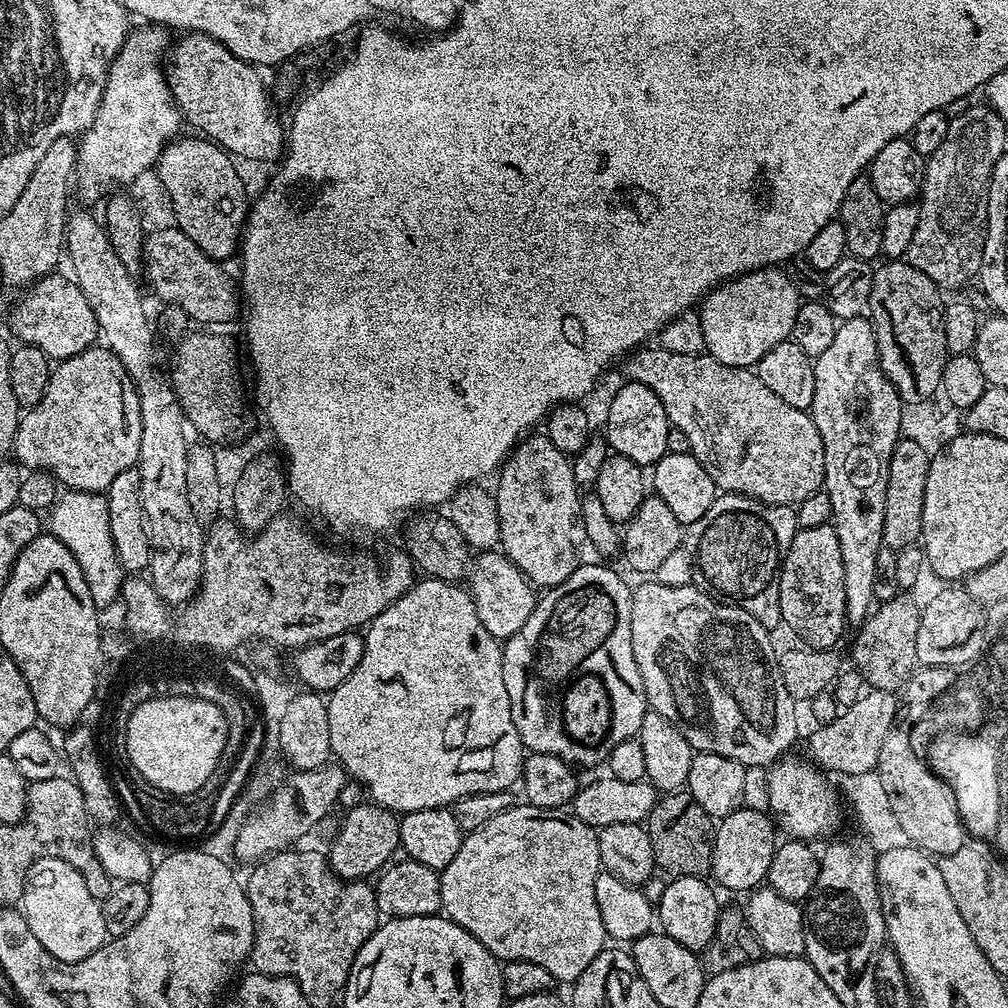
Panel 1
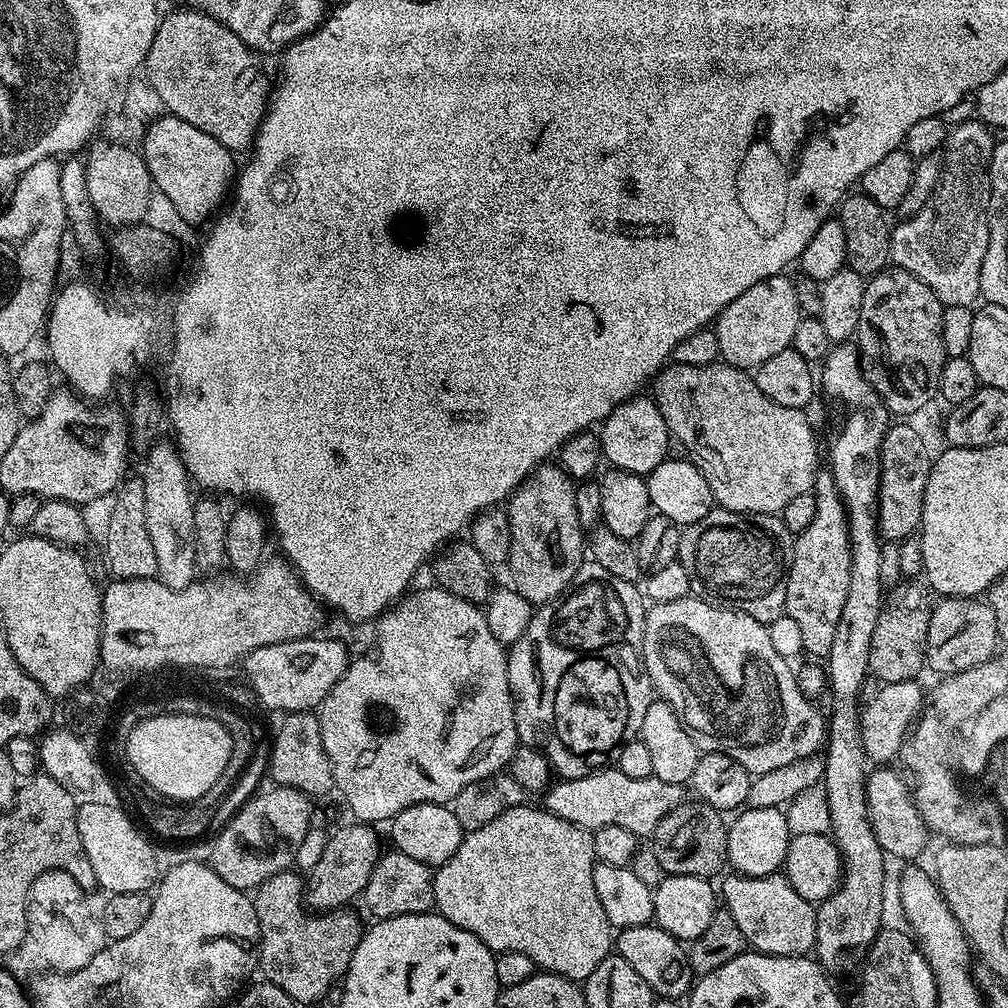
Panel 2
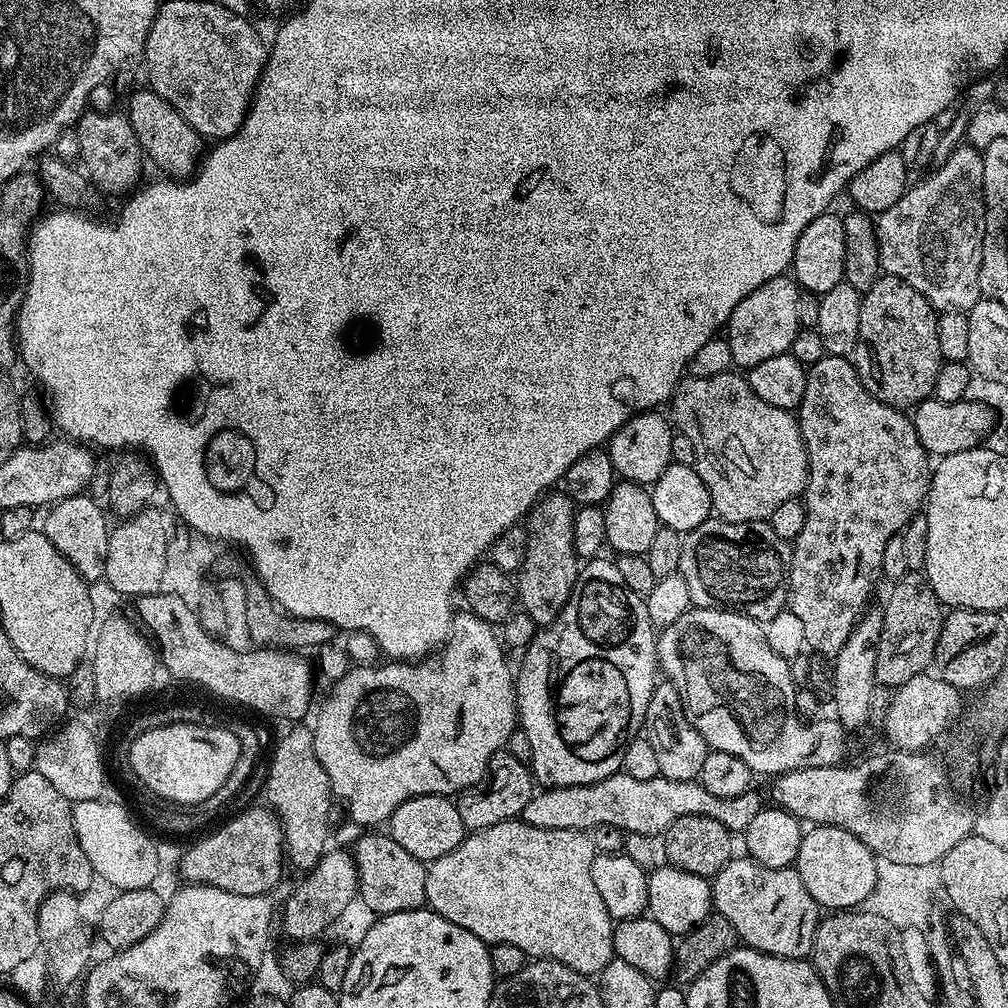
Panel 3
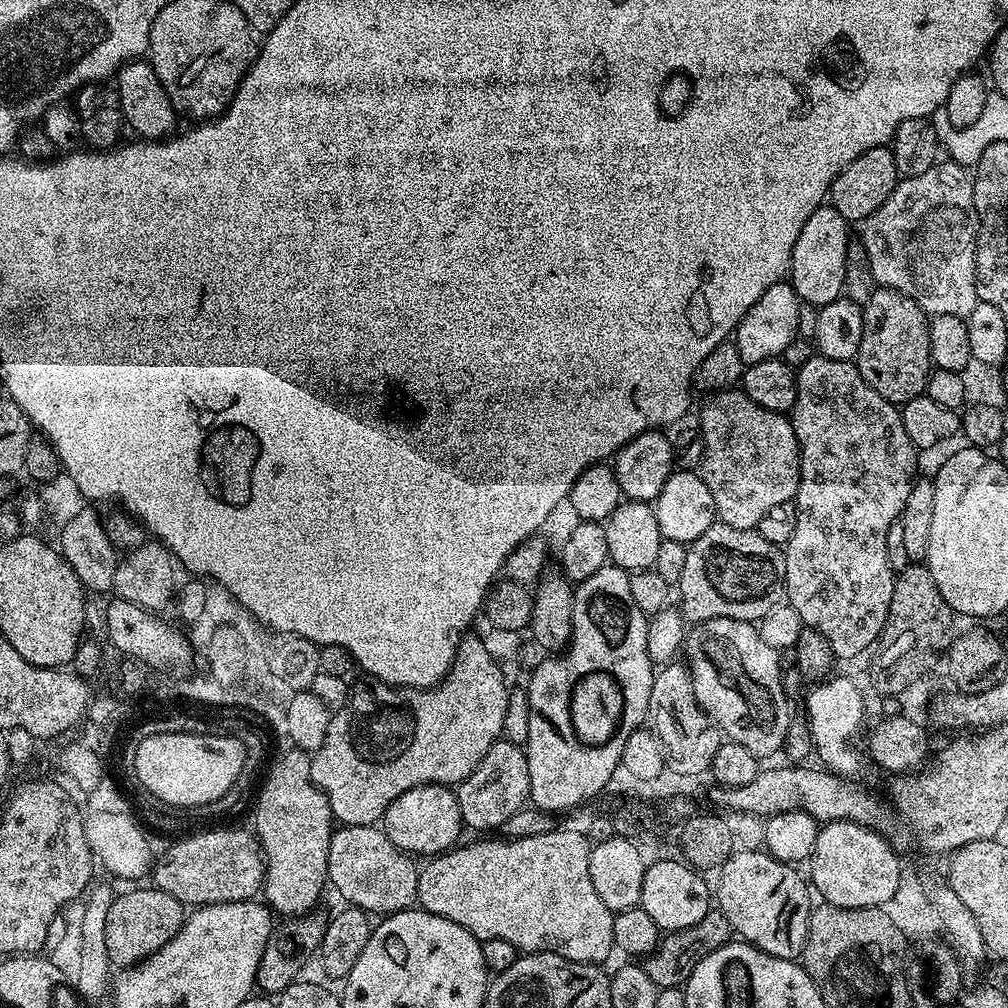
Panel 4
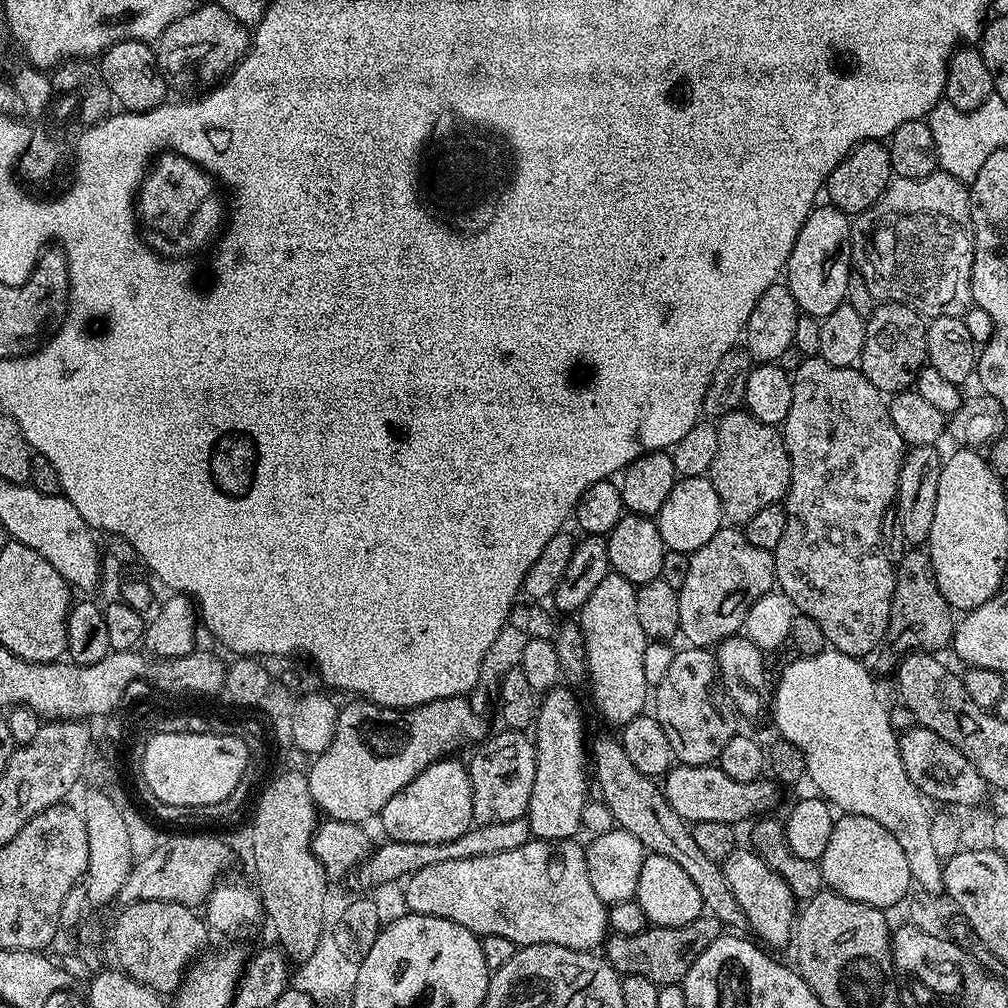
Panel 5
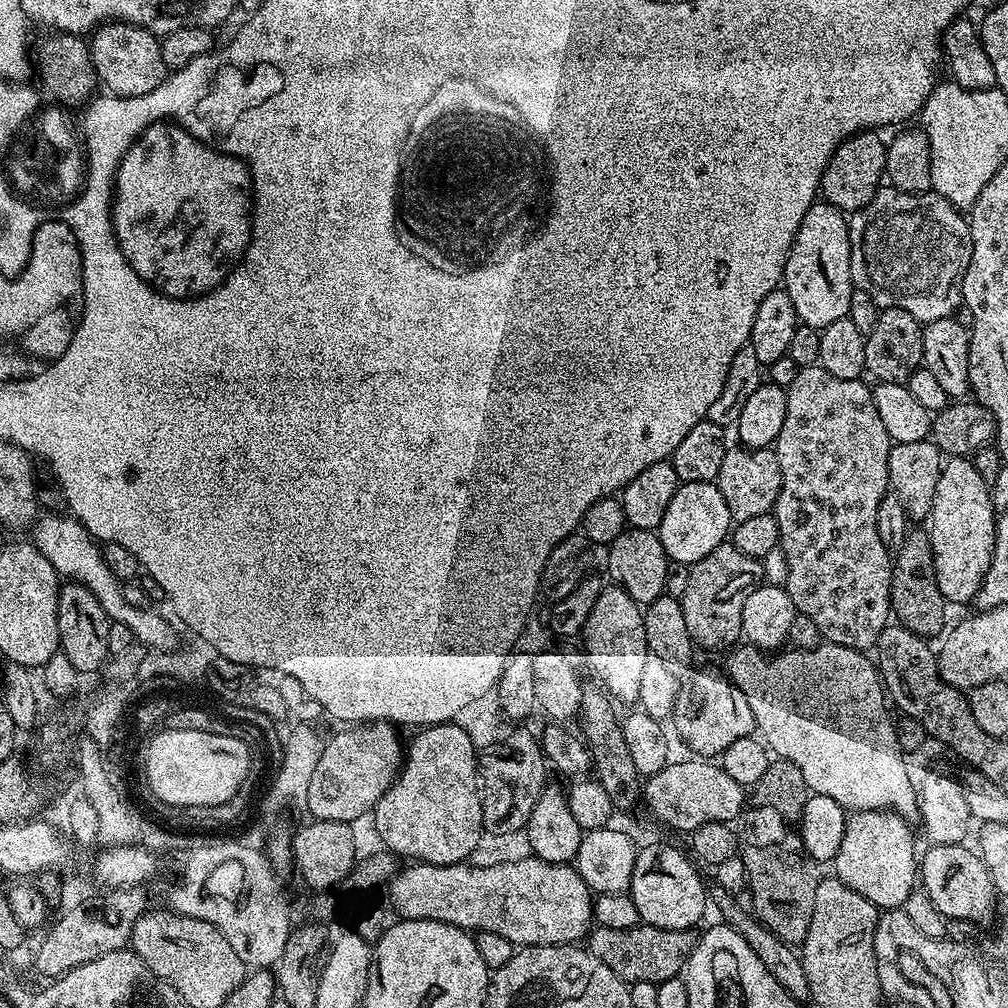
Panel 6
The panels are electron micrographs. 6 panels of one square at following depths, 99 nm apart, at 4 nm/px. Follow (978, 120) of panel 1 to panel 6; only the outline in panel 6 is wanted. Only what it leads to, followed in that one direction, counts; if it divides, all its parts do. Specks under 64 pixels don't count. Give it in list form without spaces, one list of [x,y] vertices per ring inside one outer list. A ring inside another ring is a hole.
[[[891,186],[881,187],[868,205],[851,213],[848,233],[852,283],[857,289],[865,291],[880,310],[901,308],[906,310],[906,314],[914,314],[914,318],[925,325],[949,319],[963,305],[962,282],[966,266],[970,266],[972,235],[965,213],[946,202],[946,198],[931,190],[917,194],[900,192]]]

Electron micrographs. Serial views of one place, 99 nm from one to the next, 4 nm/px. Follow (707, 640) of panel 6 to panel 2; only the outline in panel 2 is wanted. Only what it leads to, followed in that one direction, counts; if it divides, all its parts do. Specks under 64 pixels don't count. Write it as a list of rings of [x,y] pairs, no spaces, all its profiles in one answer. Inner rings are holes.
[[[716,506],[698,522],[687,525],[680,533],[678,561],[687,572],[704,588],[709,588],[725,605],[745,612],[760,624],[769,626],[780,616],[785,615],[784,589],[778,586],[785,579],[786,567],[790,559],[790,537],[779,515],[746,514],[731,512]]]

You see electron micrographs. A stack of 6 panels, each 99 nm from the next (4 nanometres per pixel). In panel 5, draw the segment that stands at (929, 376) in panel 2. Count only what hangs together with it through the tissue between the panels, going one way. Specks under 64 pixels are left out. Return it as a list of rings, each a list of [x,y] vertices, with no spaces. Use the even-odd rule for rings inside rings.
[[[877,303],[866,320],[866,342],[858,365],[865,378],[879,392],[907,392],[915,385],[916,376],[925,367],[927,358],[925,317],[905,304]]]

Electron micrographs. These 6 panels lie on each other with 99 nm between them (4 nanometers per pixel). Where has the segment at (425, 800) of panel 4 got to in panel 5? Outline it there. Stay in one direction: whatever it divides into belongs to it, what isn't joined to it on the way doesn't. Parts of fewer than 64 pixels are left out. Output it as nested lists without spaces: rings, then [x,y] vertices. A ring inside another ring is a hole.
[[[456,759],[436,760],[430,766],[426,766],[426,770],[422,770],[422,774],[418,774],[418,778],[414,778],[414,782],[410,782],[402,790],[398,790],[398,794],[394,794],[394,798],[390,798],[390,802],[386,802],[386,806],[380,811],[378,823],[384,827],[385,833],[383,835],[387,839],[398,842],[441,844],[442,842],[450,842],[454,838],[462,838],[462,834],[466,834],[466,830],[473,827],[470,778],[465,761]]]

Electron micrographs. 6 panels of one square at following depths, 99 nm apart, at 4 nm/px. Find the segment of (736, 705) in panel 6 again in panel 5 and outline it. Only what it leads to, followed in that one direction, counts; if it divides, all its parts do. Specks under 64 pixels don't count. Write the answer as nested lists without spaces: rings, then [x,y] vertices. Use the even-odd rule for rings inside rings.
[[[684,646],[673,654],[673,662],[667,667],[662,680],[654,686],[654,715],[670,741],[673,757],[680,764],[702,766],[715,765],[720,759],[726,742],[738,735],[736,728],[737,709],[728,698],[728,693],[716,692],[718,673],[715,655],[706,648]]]

